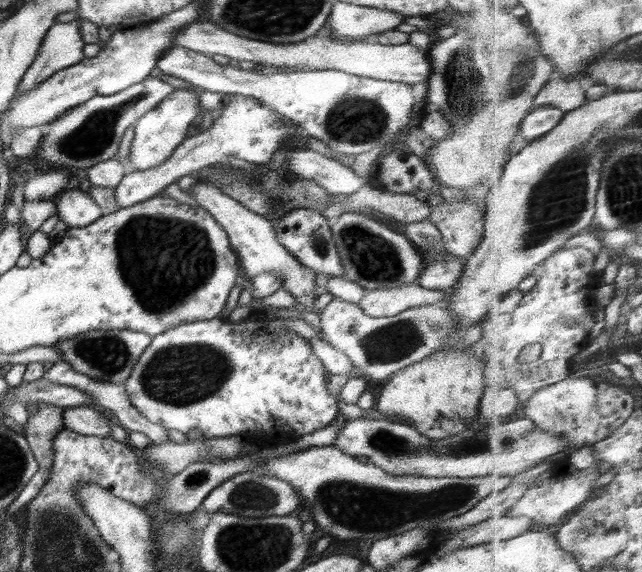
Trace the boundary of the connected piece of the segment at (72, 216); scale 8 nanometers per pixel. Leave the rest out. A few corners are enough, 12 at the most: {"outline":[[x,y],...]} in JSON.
{"outline":[[62,192],[56,214],[84,227],[103,212],[88,192]]}

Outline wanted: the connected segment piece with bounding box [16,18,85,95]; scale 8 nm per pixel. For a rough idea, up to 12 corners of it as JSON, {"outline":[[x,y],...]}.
{"outline":[[80,18],[52,23],[16,95],[80,62]]}

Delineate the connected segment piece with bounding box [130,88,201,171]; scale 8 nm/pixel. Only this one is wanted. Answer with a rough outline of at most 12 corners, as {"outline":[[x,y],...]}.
{"outline":[[176,89],[134,126],[134,171],[166,162],[200,113]]}

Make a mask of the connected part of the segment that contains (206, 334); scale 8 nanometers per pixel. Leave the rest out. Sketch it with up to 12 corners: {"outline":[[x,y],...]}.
{"outline":[[275,309],[153,336],[123,382],[153,424],[290,441],[340,414]]}

